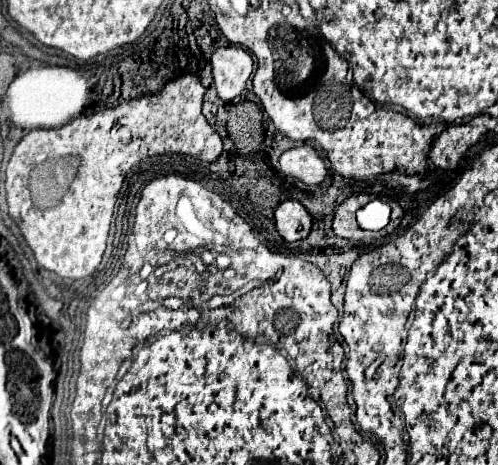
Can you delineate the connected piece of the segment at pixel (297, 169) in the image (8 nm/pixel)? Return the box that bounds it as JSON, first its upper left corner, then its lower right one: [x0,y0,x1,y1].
[279,145,327,185]

